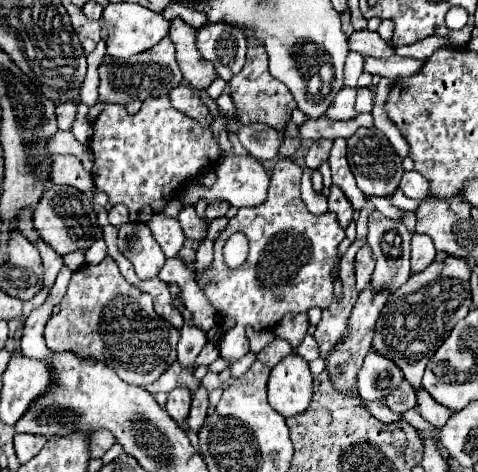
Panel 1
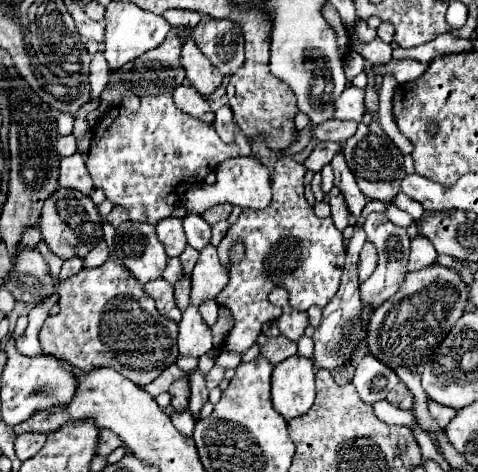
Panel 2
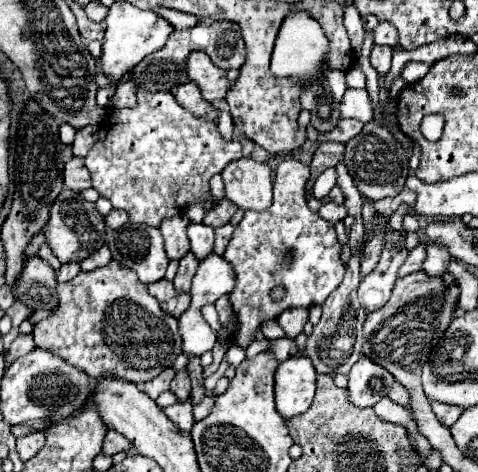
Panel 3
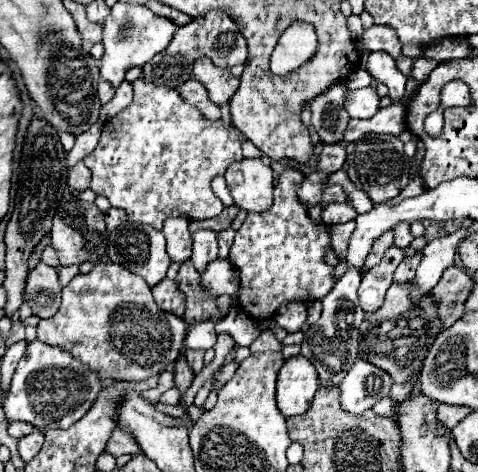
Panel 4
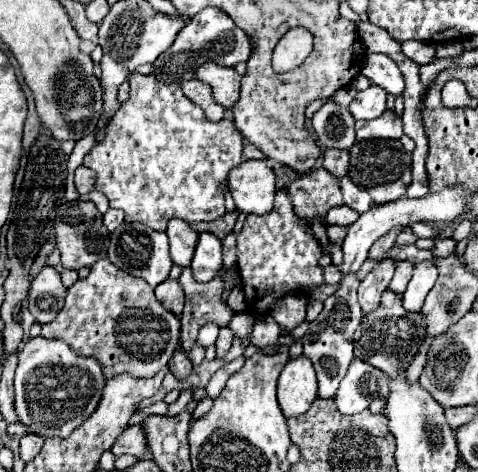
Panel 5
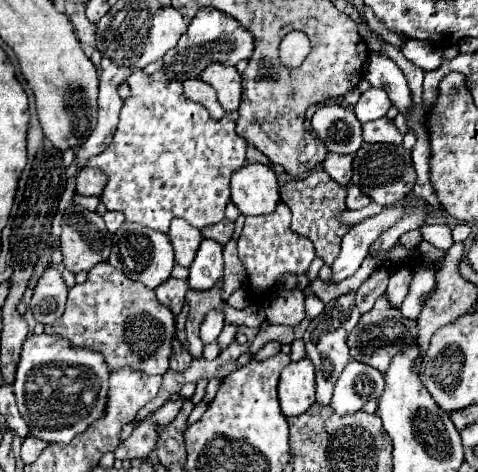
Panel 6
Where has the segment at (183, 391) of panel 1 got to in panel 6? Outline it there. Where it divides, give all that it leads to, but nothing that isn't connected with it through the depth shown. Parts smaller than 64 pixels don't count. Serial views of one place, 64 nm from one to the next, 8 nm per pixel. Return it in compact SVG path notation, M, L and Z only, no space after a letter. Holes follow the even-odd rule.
M178 340L172 342L172 348L174 348L174 352L172 352L172 358L170 358L170 370L184 372L190 366L192 356L182 348L182 344Z

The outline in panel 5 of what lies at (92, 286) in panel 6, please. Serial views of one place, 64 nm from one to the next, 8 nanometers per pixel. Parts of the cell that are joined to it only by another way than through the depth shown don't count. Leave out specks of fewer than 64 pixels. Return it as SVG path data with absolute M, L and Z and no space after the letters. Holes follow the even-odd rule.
M104 258L90 268L90 274L86 278L78 278L66 290L64 308L60 310L56 320L42 324L40 334L46 340L64 340L72 350L80 352L80 356L92 356L94 360L98 360L106 380L118 374L152 378L160 368L170 362L170 356L180 344L180 320L172 312L162 308L146 280L130 276L128 272L116 268L108 258Z

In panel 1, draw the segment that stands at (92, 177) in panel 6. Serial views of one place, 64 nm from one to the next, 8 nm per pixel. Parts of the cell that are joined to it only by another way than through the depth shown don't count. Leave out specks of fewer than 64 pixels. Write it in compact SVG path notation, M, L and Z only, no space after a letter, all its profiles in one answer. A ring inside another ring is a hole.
M52 156L48 184L66 184L78 188L80 192L88 192L94 186L92 176L82 168L76 156Z

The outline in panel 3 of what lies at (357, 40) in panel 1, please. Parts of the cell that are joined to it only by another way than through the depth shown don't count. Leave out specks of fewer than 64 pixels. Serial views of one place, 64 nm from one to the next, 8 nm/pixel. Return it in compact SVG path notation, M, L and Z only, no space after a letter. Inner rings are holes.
M376 44L370 52L370 64L374 66L374 70L384 76L390 70L390 62L392 62L392 48Z

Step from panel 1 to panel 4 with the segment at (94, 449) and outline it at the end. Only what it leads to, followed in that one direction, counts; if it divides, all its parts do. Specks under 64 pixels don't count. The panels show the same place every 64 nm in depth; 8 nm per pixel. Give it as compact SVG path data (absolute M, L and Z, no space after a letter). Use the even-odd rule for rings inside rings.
M116 428L114 432L112 432L112 436L110 436L110 440L108 440L108 444L106 444L106 450L112 454L112 456L122 456L122 454L138 454L140 452L140 446L138 444L134 444L136 440L128 434L128 432L124 432L122 428Z

